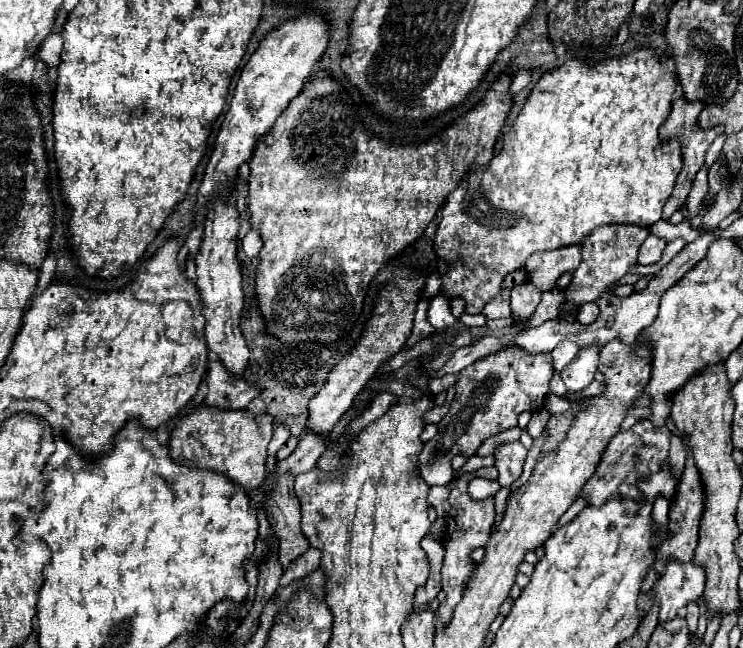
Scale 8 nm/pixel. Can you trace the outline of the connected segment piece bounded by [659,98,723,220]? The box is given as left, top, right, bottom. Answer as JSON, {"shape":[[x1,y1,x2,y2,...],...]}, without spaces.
{"shape":[[679,98,679,100,673,102,673,110,671,110,667,122,659,128,659,138,661,138,661,142,669,142,669,140,675,138,675,140,679,140,679,144,681,144,681,152,683,152,683,168,681,168,681,172,679,172,679,176,677,176,677,184,675,184,673,194,669,196,669,200,667,200,665,208,663,208,663,220,669,220,671,214,683,206,683,202,685,202,689,190,691,190,693,178,695,178,695,174,699,172,699,168,703,166,705,150,707,150,709,144,711,144,711,142,723,132,723,128,709,128,709,130,701,130,701,128,697,128,695,118,699,116,701,110,703,110,703,104,699,104,699,102,685,102,683,98]]}

